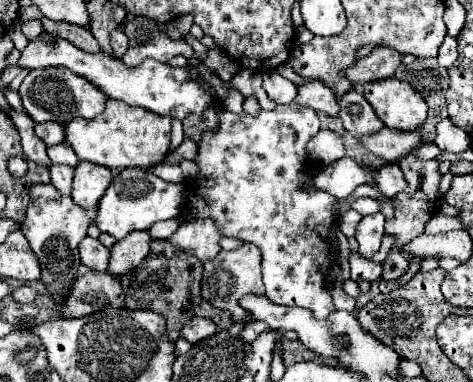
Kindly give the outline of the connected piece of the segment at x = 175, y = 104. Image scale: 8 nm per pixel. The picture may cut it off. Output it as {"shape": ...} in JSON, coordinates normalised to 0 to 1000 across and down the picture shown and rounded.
{"shape":[[[91,84],[74,105],[57,115],[57,126],[44,136],[44,152],[36,173],[74,183],[74,178],[104,178],[104,173],[137,173],[154,183],[167,199],[180,199],[184,209],[197,209],[205,230],[218,230],[230,257],[256,262],[273,277],[298,277],[307,288],[319,288],[340,304],[357,309],[378,309],[387,314],[395,298],[425,298],[442,277],[455,272],[455,257],[442,251],[429,225],[404,204],[395,178],[366,178],[345,162],[328,157],[302,157],[294,173],[264,173],[252,152],[239,152],[230,141],[205,136],[205,141],[184,141],[167,126],[159,126],[150,110],[133,105],[129,94],[99,89]]]}

